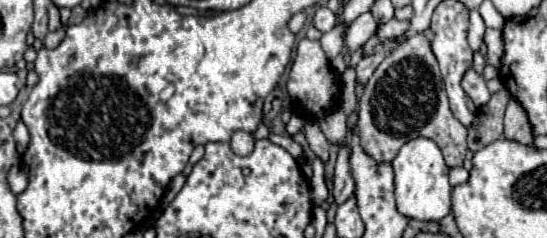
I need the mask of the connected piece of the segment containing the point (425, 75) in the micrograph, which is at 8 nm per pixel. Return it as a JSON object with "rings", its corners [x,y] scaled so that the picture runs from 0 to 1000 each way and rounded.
{"rings":[[[761,143],[753,160],[746,160],[742,176],[735,176],[709,244],[702,244],[702,261],[687,286],[687,303],[680,311],[680,328],[669,353],[669,378],[658,412],[658,445],[654,445],[654,546],[658,546],[658,605],[665,622],[665,639],[673,639],[680,664],[687,664],[691,681],[717,681],[717,664],[728,647],[731,613],[761,571],[779,571],[790,580],[808,647],[815,689],[826,697],[845,697],[848,655],[852,655],[852,563],[856,538],[837,513],[830,496],[830,479],[823,471],[819,445],[819,403],[812,395],[812,345],[801,294],[801,261],[790,227],[786,202],[786,168],[775,143]]]}

